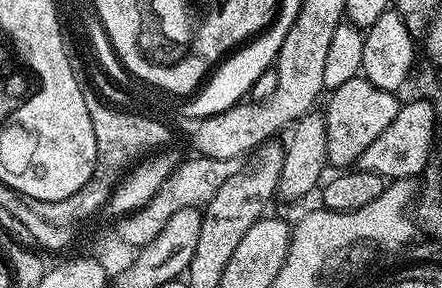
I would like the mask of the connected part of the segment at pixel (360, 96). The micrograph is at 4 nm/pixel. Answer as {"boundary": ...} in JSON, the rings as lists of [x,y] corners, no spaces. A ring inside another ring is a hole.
{"boundary":[[[363,77],[346,81],[346,85],[338,85],[338,89],[330,92],[327,96],[326,118],[328,121],[328,162],[333,168],[336,166],[336,169],[348,169],[359,161],[362,153],[366,153],[368,146],[378,138],[378,133],[382,133],[382,129],[386,129],[386,125],[390,125],[390,121],[394,121],[394,117],[400,112],[402,103],[396,98],[393,92],[378,89],[378,85],[370,85],[370,81]]]}

